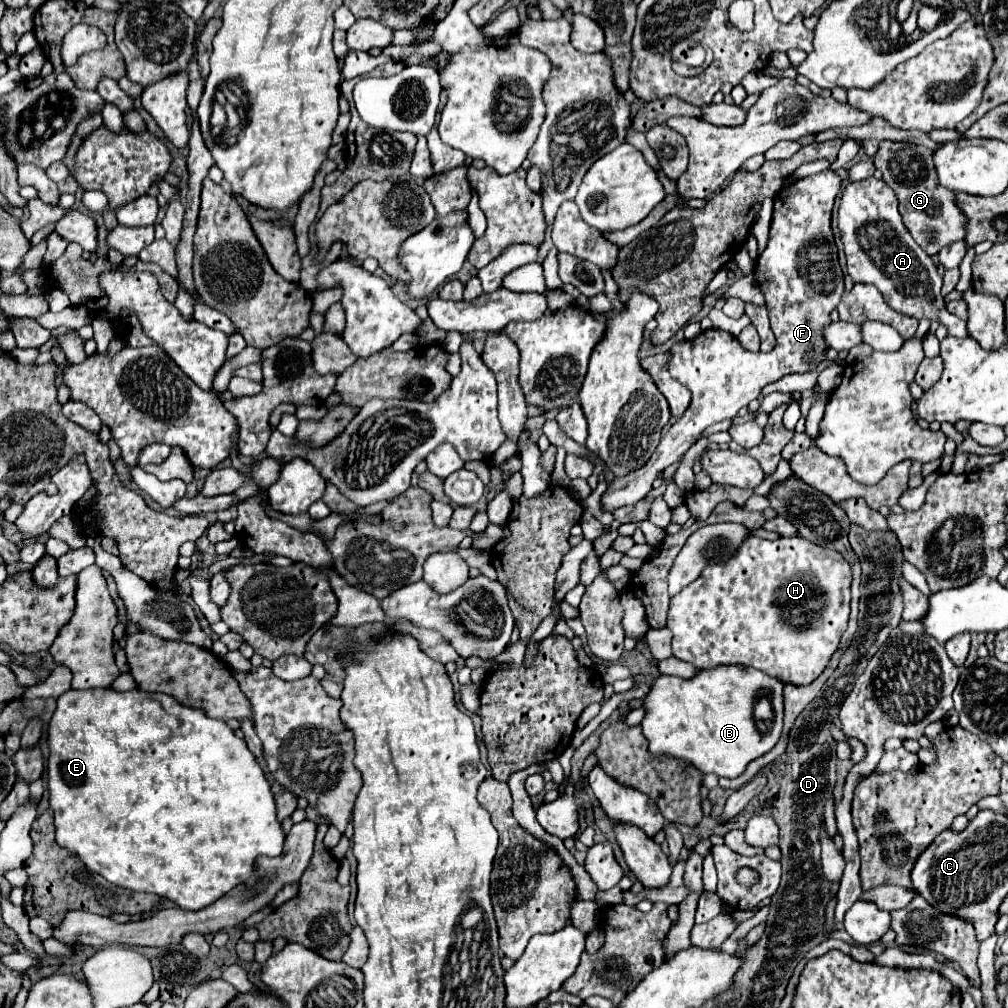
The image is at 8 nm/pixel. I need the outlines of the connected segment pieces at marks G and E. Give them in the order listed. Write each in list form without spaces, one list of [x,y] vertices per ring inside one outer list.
[[[883,140],[873,158],[875,168],[883,172],[885,184],[889,184],[899,198],[899,212],[915,242],[929,254],[935,256],[943,246],[957,242],[965,236],[965,216],[957,208],[957,196],[939,184],[933,168],[933,150],[917,144]]]
[[[113,688],[69,690],[57,700],[57,710],[49,722],[49,750],[49,806],[55,812],[57,844],[71,850],[73,854],[79,854],[89,870],[101,874],[115,886],[129,888],[133,892],[153,892],[175,902],[179,908],[201,910],[223,898],[239,884],[249,890],[255,888],[257,870],[253,866],[257,856],[279,856],[283,852],[285,832],[277,820],[277,806],[271,784],[267,782],[263,768],[257,764],[255,756],[249,752],[245,740],[237,738],[223,720],[213,720],[203,710],[179,706],[171,696],[149,694],[139,688],[133,688],[129,692],[115,692]]]

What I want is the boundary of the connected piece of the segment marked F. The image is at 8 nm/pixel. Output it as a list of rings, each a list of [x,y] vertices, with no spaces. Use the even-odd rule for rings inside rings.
[[[825,170],[785,186],[775,196],[769,244],[755,266],[755,278],[765,294],[771,328],[777,346],[771,352],[750,352],[736,337],[723,330],[701,332],[695,340],[677,342],[671,348],[669,372],[693,392],[691,406],[663,436],[649,462],[629,476],[615,478],[603,496],[605,510],[637,504],[653,486],[659,472],[679,462],[691,444],[699,440],[703,430],[715,422],[731,420],[737,412],[755,400],[761,390],[787,374],[803,374],[825,360],[827,344],[823,338],[825,324],[831,324],[831,312],[843,294],[843,272],[831,234],[831,210],[841,180],[833,170]]]

